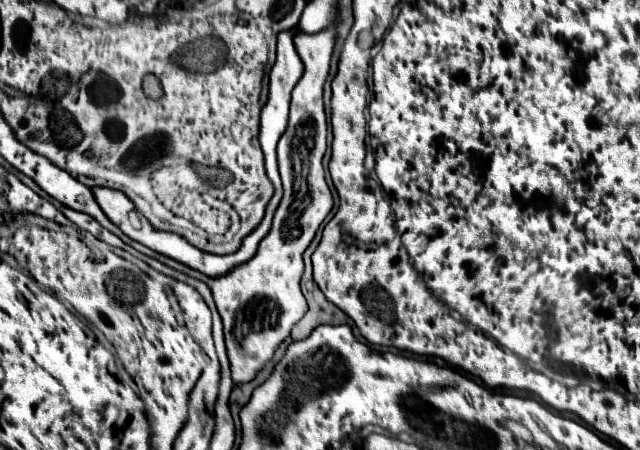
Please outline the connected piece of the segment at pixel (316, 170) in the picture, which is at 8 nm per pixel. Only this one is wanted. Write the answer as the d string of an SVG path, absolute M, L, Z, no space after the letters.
M334 23L328 29L314 33L314 35L308 35L304 31L296 31L294 35L294 47L296 47L298 57L304 63L304 75L296 83L296 89L292 89L290 121L278 141L278 167L280 167L280 177L284 185L284 197L274 213L270 233L260 241L256 255L250 261L234 267L230 273L222 277L214 277L214 279L200 273L200 281L204 281L214 291L212 295L214 295L218 313L224 323L224 337L226 337L228 357L232 365L232 379L236 385L244 381L252 381L256 377L256 373L272 359L276 347L290 335L292 325L296 325L308 309L306 299L300 291L300 277L304 271L302 253L306 251L320 223L326 219L326 215L330 213L334 205L332 193L324 177L324 167L322 167L322 157L326 151L326 113L324 113L324 103L322 103L322 87L324 87L324 81L330 69L332 45L334 45Z

